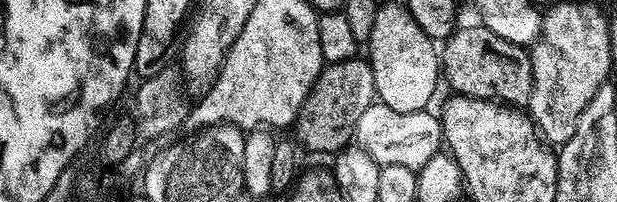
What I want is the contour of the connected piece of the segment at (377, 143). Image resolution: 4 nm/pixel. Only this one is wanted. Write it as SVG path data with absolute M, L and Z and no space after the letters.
M374 101L371 107L370 104L363 106L362 115L358 118L357 142L379 165L402 165L417 172L439 154L444 143L441 118L430 114L429 110L396 113L381 101Z

